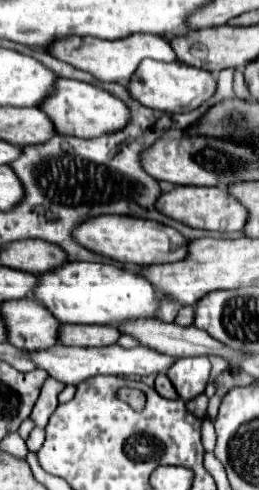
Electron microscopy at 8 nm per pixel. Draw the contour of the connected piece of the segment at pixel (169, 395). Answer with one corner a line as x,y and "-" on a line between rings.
158,375
156,377
156,387
154,387
164,399
178,399
178,393
174,389
174,385
170,383
170,379
166,375

